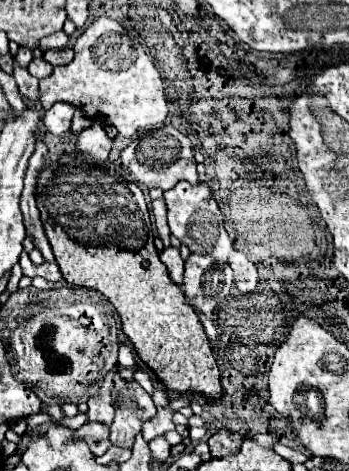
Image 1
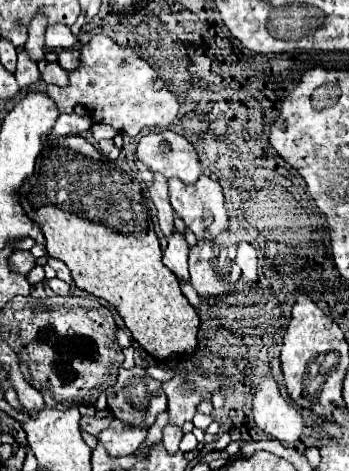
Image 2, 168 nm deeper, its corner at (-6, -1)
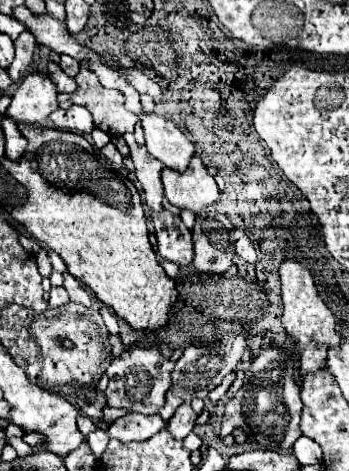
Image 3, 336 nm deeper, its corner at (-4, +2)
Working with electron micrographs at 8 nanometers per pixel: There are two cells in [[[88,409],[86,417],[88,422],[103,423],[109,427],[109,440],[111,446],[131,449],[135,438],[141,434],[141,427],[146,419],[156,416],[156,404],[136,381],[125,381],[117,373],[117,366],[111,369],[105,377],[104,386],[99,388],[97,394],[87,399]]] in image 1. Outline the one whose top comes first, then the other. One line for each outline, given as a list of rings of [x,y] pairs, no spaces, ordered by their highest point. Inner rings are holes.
[[[117,366],[111,369],[105,377],[104,386],[99,388],[97,394],[87,399],[88,409],[86,417],[88,422],[98,422],[111,427],[115,416],[115,409],[112,406],[112,389],[114,374],[117,373]]]
[[[116,373],[113,378],[112,406],[115,416],[109,427],[111,446],[131,449],[135,438],[141,434],[145,420],[156,416],[156,404],[136,381],[125,381]]]

